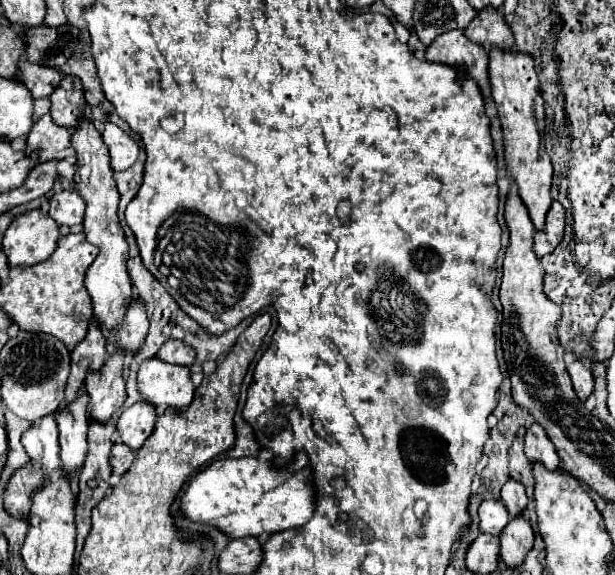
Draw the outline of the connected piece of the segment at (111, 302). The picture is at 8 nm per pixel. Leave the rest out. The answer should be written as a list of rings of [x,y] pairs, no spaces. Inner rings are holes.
[[[83,116],[79,120],[79,126],[71,134],[71,146],[77,152],[77,170],[75,170],[75,188],[77,192],[85,198],[87,210],[83,218],[83,234],[87,242],[95,244],[99,248],[99,254],[95,262],[89,266],[87,276],[85,276],[85,286],[91,294],[93,300],[93,310],[95,318],[103,326],[117,326],[123,316],[125,308],[129,306],[129,300],[133,298],[133,288],[131,288],[131,278],[125,268],[125,236],[117,218],[117,204],[119,204],[119,192],[113,180],[113,170],[109,166],[109,152],[101,140],[101,134],[95,130],[93,122]]]

